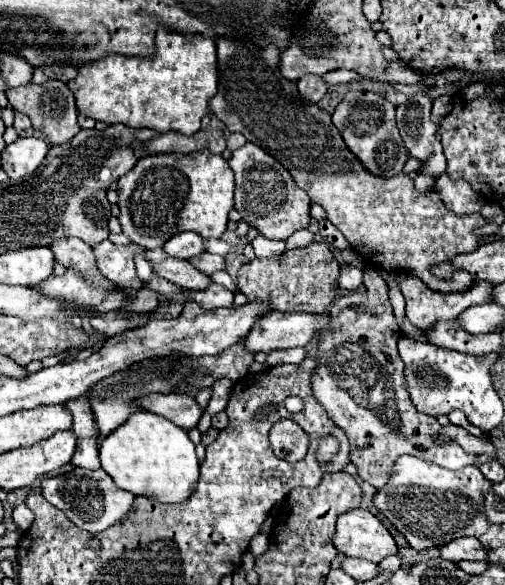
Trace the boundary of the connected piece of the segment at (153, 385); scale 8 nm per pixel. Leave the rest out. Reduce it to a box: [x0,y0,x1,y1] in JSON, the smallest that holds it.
[88,357,176,437]

